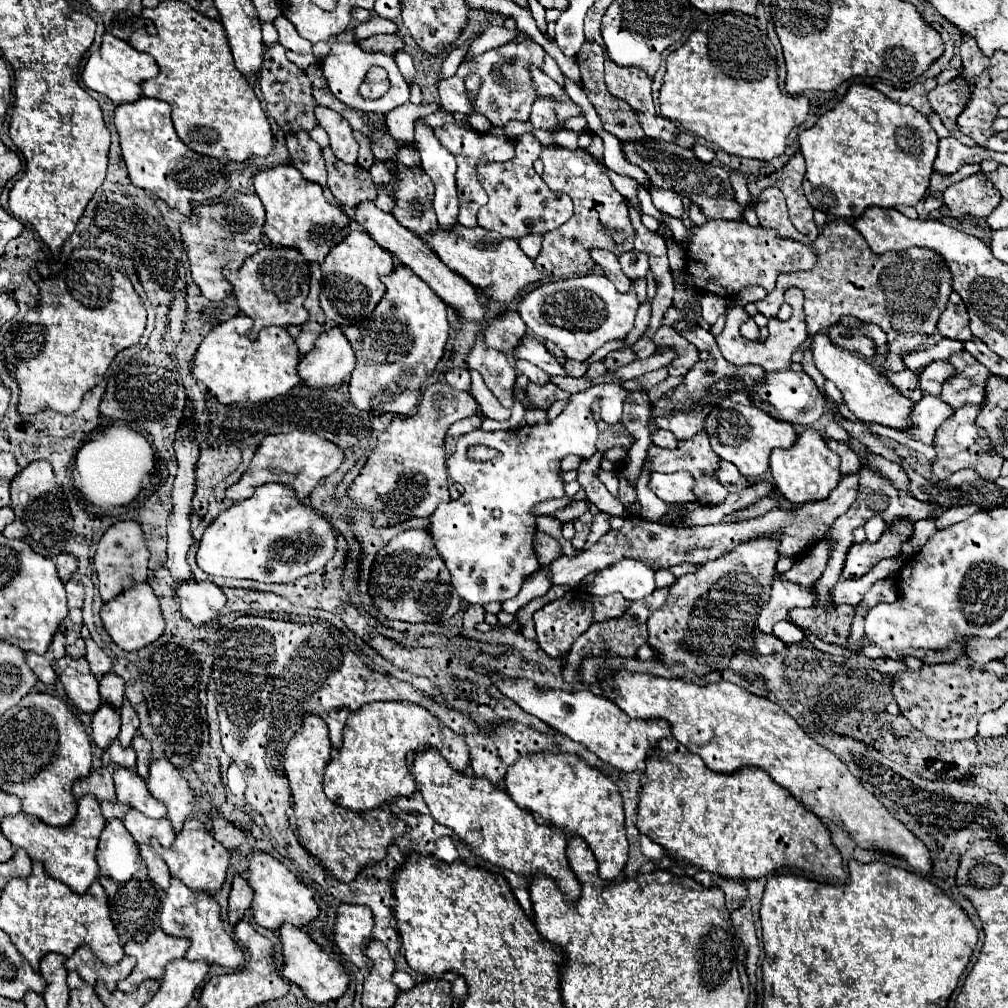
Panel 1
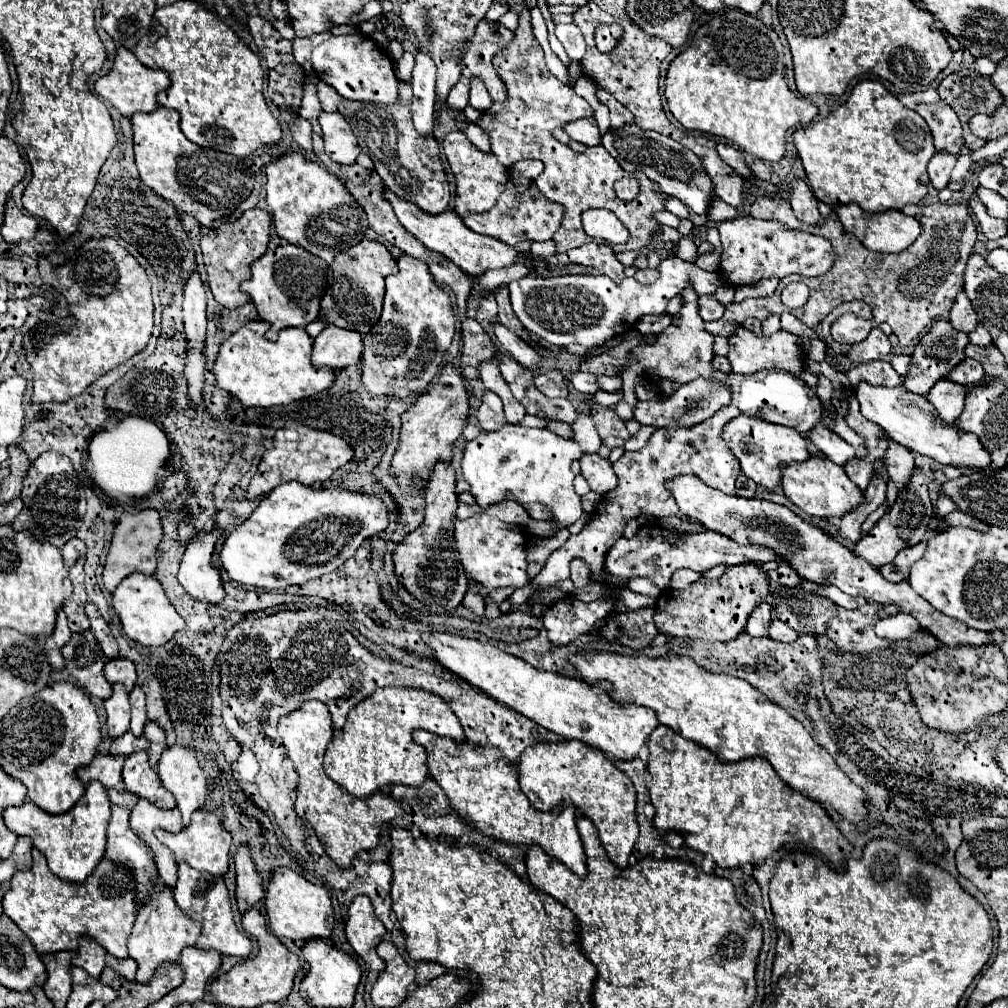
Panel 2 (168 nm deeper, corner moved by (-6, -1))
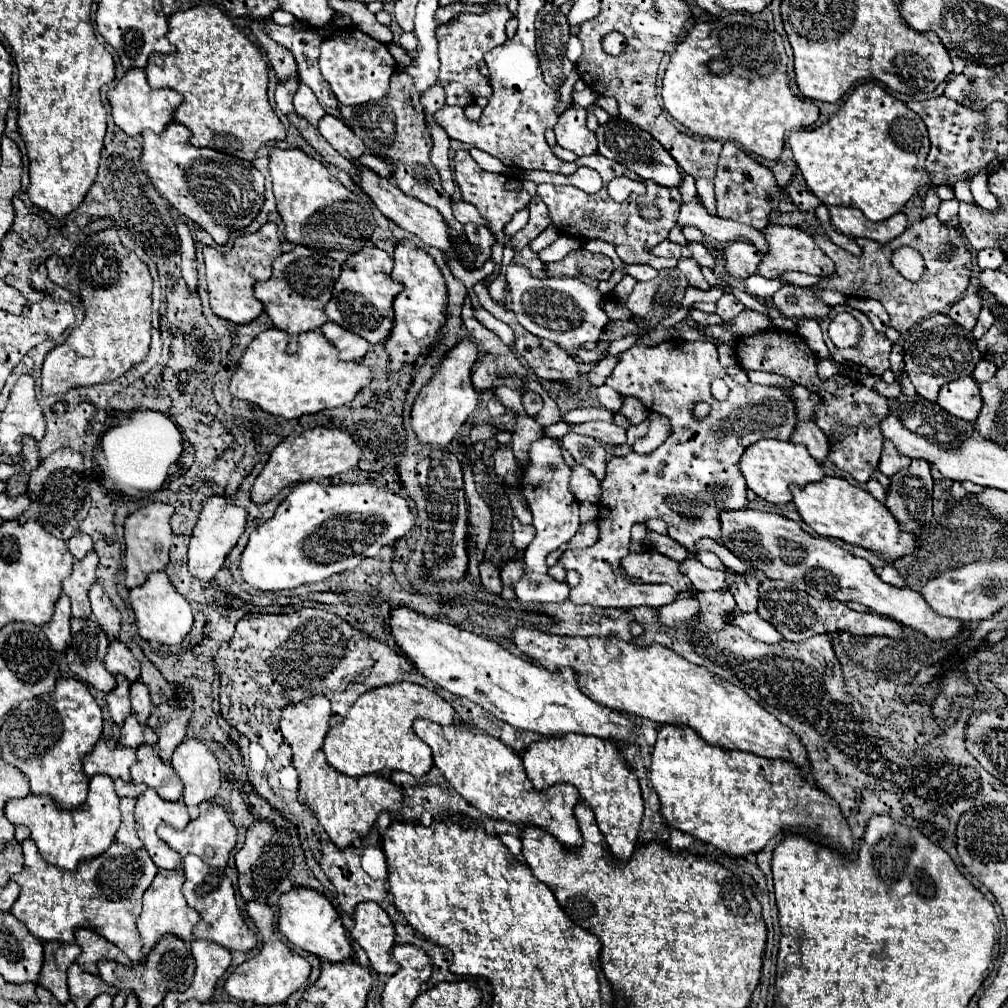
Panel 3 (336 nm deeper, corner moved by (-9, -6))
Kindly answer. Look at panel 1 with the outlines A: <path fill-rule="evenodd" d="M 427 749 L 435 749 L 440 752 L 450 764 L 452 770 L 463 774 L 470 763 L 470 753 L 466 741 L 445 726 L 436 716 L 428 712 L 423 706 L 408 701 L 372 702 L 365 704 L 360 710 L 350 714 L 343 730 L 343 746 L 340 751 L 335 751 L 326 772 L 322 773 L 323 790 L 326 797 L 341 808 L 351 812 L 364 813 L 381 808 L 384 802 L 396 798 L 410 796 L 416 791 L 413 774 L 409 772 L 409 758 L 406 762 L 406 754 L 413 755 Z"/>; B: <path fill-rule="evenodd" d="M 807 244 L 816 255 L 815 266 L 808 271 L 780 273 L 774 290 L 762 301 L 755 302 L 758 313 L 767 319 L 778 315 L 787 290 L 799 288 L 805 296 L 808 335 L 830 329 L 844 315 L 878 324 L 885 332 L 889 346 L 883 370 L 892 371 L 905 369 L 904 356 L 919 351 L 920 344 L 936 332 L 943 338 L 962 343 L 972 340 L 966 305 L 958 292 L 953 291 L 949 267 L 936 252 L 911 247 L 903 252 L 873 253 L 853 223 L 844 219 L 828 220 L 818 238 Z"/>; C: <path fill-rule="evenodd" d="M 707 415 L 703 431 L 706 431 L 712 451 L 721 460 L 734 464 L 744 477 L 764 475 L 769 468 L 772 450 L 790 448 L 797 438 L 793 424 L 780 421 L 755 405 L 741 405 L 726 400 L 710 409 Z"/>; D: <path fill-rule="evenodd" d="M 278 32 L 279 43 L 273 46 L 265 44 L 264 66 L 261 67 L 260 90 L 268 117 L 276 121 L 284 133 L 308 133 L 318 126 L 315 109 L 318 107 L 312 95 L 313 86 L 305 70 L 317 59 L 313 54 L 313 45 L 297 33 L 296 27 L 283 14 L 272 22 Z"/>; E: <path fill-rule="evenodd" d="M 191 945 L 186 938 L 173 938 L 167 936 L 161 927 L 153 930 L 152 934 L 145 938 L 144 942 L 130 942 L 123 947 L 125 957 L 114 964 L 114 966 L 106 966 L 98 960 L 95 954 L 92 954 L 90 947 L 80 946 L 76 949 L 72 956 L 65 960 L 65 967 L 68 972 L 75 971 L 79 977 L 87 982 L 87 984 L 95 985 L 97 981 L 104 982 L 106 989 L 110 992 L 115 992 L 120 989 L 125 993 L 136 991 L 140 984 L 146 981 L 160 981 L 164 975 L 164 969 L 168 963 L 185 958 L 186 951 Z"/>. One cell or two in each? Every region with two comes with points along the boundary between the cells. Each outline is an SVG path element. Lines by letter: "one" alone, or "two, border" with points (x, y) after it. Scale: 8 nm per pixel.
A: one
B: two, border (953, 291), (948, 296), (945, 308), (938, 316), (935, 326), (937, 331)
C: one
D: two, border (279, 42), (284, 48), (286, 56), (304, 71)
E: two, border (125, 955), (132, 955), (135, 958), (135, 963), (125, 978), (116, 985), (117, 988)

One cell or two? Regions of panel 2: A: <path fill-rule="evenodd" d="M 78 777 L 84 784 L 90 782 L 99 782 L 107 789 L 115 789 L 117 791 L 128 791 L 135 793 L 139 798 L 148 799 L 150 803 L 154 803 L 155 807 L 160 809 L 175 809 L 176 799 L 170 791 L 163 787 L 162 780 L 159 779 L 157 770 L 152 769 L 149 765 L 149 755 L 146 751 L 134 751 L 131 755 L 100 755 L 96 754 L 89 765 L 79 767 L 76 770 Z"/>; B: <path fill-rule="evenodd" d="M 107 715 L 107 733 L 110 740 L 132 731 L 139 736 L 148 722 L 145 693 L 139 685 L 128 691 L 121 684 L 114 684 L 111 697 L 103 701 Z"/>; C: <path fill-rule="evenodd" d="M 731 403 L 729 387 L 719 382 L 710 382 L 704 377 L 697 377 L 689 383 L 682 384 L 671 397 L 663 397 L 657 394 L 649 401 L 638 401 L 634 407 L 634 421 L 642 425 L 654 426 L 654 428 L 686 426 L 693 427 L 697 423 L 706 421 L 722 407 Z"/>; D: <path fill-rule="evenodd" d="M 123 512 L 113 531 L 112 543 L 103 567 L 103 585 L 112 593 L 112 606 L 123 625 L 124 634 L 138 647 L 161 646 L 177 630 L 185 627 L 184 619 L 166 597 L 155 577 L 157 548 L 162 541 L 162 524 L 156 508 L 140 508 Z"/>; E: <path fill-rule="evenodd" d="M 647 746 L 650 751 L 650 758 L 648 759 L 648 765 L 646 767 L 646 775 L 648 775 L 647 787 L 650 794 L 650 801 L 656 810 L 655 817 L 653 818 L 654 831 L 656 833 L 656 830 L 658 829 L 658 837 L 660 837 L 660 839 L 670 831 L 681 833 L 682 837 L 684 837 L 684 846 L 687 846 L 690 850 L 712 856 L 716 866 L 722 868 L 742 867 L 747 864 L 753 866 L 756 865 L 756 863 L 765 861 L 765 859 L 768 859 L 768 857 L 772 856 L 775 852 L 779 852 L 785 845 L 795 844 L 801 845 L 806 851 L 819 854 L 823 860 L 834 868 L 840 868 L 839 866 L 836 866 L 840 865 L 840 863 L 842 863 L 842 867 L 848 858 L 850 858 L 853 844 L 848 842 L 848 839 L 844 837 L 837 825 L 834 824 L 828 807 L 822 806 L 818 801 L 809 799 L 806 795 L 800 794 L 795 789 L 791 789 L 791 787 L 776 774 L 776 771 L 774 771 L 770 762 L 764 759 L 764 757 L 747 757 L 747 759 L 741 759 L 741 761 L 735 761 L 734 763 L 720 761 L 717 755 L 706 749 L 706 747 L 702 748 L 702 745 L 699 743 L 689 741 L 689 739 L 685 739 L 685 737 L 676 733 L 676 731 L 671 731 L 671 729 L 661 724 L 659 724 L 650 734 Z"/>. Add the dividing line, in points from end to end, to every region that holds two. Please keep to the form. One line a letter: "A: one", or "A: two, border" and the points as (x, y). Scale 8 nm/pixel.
A: two, border (126, 756), (120, 771), (125, 789)
B: two, border (129, 691), (130, 711), (129, 730)
C: one
D: two, border (154, 575), (139, 572), (128, 574), (112, 593)
E: one

